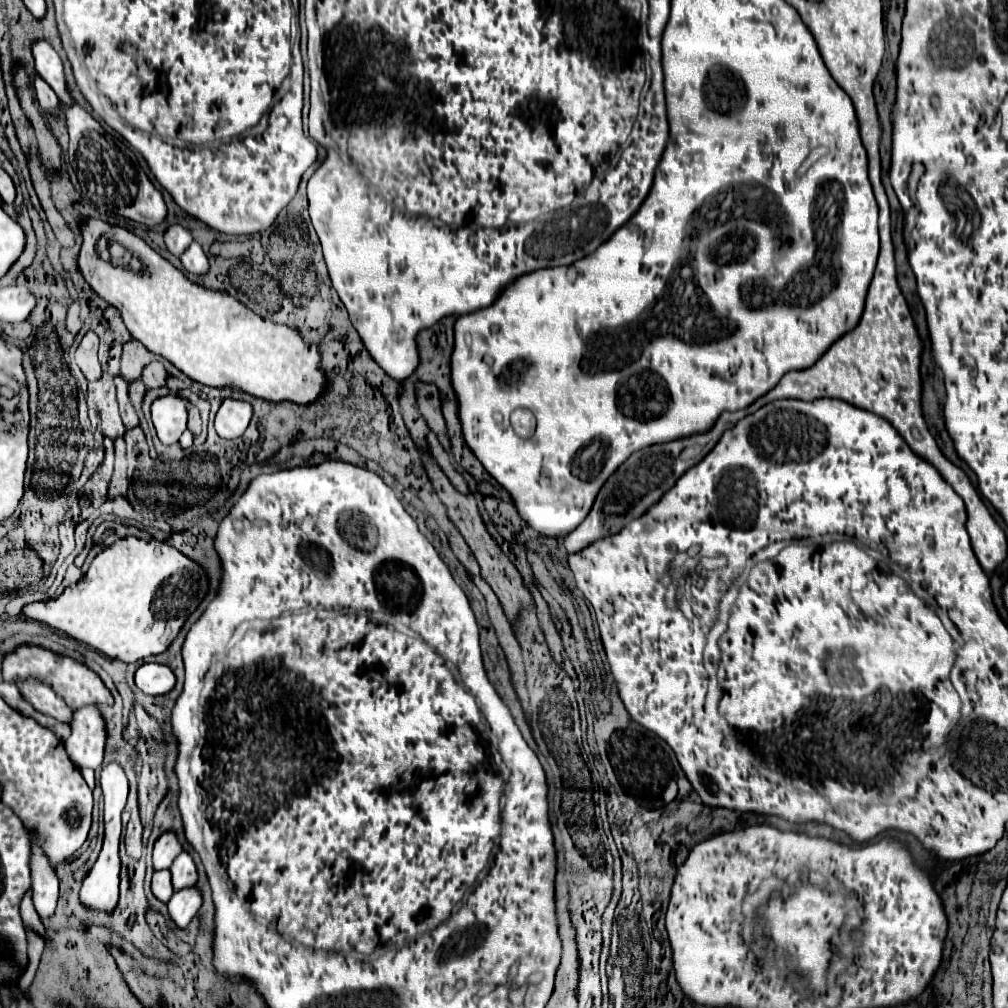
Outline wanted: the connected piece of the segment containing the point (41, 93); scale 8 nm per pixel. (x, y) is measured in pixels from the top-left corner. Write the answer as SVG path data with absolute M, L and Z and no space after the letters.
M39 74L35 76L33 84L35 84L35 94L37 94L37 100L41 104L41 110L49 112L49 114L55 114L59 98L53 94L53 90L47 86L47 82L43 82L43 78Z

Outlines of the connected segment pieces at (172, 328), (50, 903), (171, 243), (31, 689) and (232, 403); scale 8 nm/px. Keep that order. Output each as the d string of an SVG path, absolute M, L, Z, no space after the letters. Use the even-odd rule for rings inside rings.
M87 218L81 222L81 236L83 244L77 254L77 268L83 274L85 282L113 308L119 310L127 330L135 340L139 340L147 350L157 356L169 360L175 368L187 374L191 380L197 380L207 386L237 386L257 398L265 398L271 402L295 402L295 404L309 404L325 388L325 374L321 370L319 348L315 344L303 342L301 334L295 328L281 326L269 320L259 318L247 306L231 298L227 292L213 292L205 290L193 282L189 282L173 264L161 258L153 248L149 248L139 236L131 234L121 226L111 226L97 218ZM99 240L111 240L129 250L141 262L141 270L133 270L131 266L117 266L109 260L103 260L97 252Z
M35 844L31 846L31 870L33 870L33 902L35 910L41 918L51 918L55 914L57 896L59 896L59 880L43 850Z
M171 226L165 234L165 244L167 244L167 250L173 254L173 256L179 256L183 254L183 250L187 250L187 246L193 242L191 234L187 228L183 226Z
M27 678L27 680L15 680L15 684L19 686L21 694L35 706L35 710L49 714L53 718L57 718L59 722L67 722L71 720L71 710L67 708L67 704L45 684L37 682L35 678Z
M223 400L217 416L215 416L215 430L221 438L239 438L251 420L251 404L245 400Z

